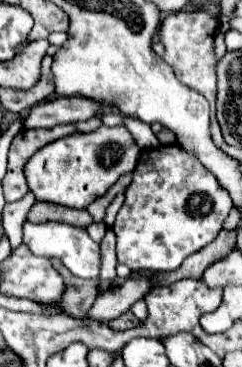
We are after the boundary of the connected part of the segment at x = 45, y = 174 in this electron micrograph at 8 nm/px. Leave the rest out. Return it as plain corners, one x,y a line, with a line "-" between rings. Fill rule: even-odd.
99,126
93,132
79,132
59,138
37,150
25,170
29,190
37,202
53,202
67,208
87,208
95,198
103,196
123,174
135,170
139,146
125,126

